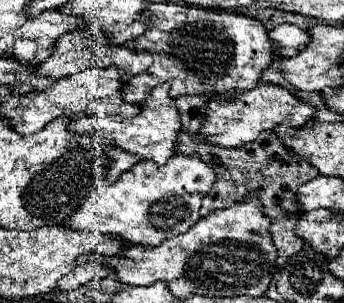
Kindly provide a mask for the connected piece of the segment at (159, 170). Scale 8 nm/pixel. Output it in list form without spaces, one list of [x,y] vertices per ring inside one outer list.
[[[173,154],[169,162],[157,166],[153,162],[137,162],[113,186],[91,190],[85,202],[65,220],[73,230],[91,230],[113,236],[121,242],[159,246],[165,238],[187,232],[201,216],[201,200],[215,182],[215,172],[195,156]]]

